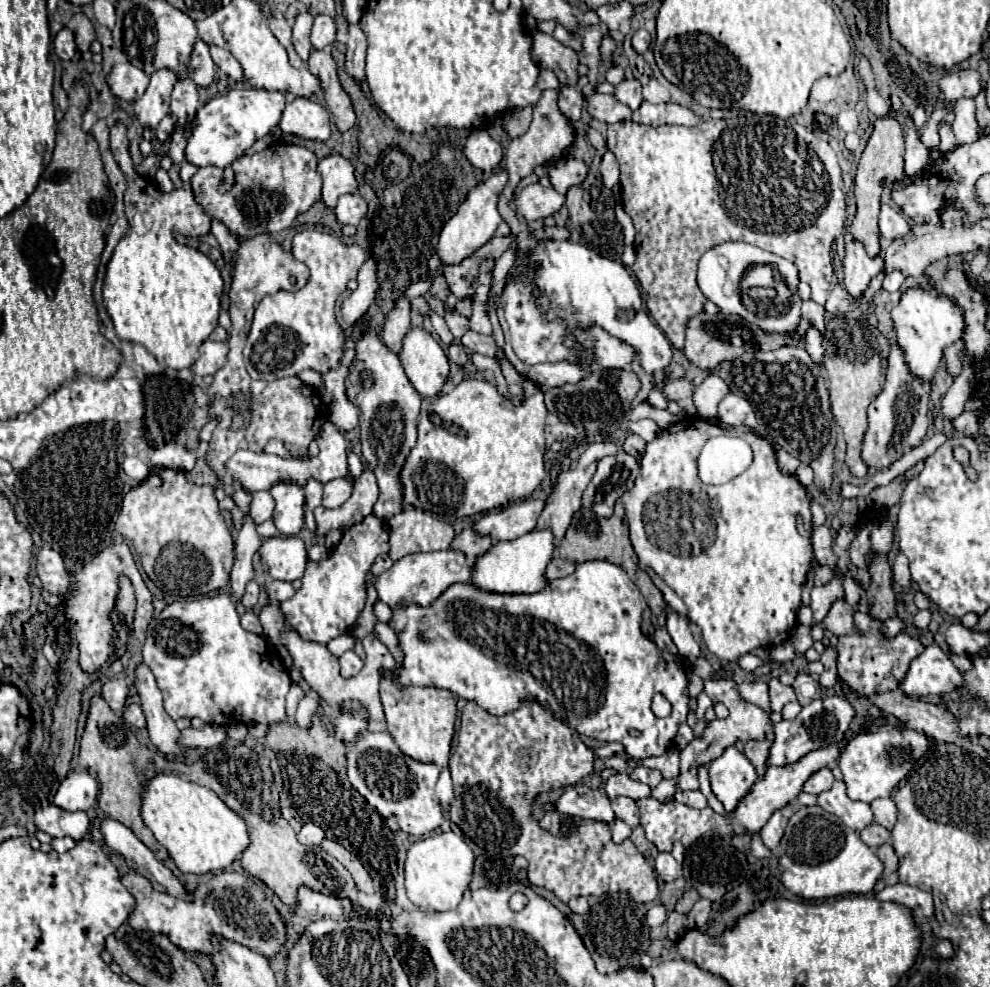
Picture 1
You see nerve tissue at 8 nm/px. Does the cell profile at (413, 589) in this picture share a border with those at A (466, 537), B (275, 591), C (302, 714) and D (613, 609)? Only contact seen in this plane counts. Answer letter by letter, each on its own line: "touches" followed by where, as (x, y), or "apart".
A: touches (462, 553)
B: apart
C: apart
D: touches (434, 600)

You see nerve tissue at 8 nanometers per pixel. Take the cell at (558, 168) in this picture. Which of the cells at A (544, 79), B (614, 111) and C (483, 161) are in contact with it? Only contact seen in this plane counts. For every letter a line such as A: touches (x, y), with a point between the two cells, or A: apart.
A: apart
B: apart
C: apart

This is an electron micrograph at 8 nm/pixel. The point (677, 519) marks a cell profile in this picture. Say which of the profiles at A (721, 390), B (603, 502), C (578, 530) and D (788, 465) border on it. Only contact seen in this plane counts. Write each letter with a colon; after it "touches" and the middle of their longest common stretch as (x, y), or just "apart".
A: touches (706, 418)
B: touches (634, 480)
C: touches (628, 530)
D: touches (779, 467)

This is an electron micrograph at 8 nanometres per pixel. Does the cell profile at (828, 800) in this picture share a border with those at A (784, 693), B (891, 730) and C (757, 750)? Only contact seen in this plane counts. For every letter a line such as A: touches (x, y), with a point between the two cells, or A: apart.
A: apart
B: touches (850, 797)
C: apart

